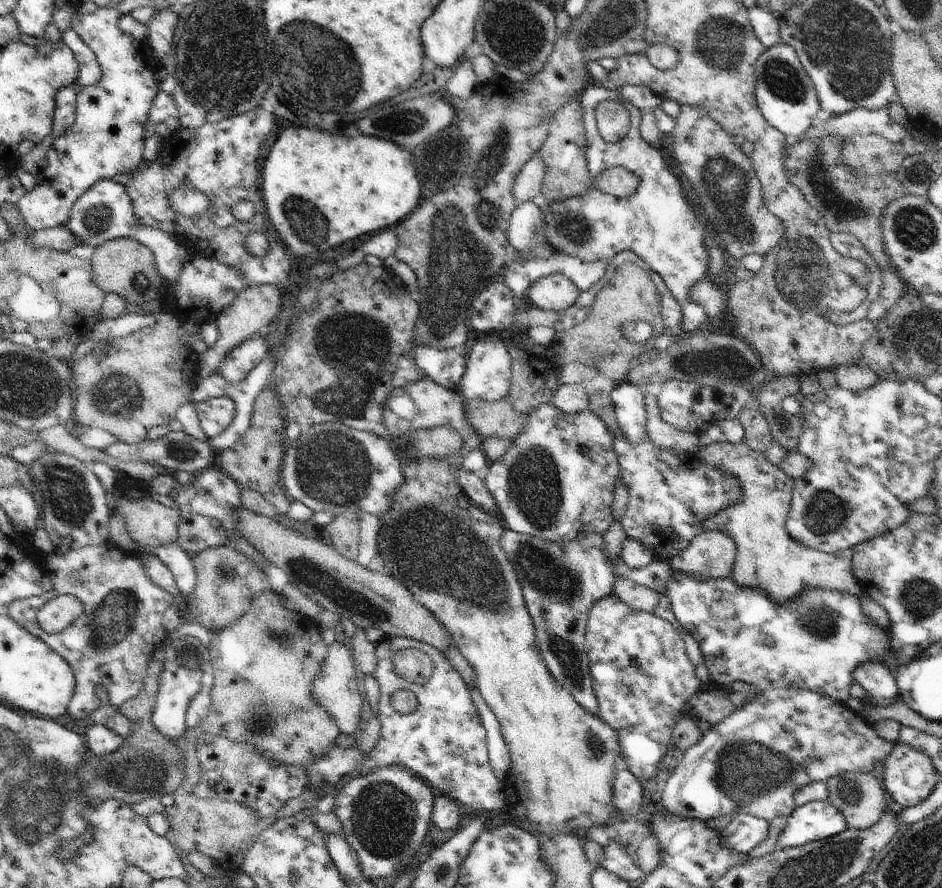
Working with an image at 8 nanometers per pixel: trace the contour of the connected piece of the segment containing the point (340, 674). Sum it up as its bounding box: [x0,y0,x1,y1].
[311,641,364,735]

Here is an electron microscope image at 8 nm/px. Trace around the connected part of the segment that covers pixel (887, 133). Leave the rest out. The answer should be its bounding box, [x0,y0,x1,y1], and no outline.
[800,107,925,142]

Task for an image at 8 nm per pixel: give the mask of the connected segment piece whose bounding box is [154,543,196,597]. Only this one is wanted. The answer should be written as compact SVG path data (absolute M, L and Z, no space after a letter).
M174 543L154 550L155 555L170 569L178 590L187 597L196 586L194 558Z

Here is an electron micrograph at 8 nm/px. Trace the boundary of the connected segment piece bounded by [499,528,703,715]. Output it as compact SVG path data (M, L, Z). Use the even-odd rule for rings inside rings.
M505 528L499 543L522 585L525 603L535 626L536 642L546 666L558 684L567 688L576 702L589 713L598 715L599 706L585 649L588 615L596 601L613 594L614 583L622 577L647 586L660 595L657 607L652 613L678 629L680 638L685 642L686 654L695 668L703 664L698 643L675 619L667 593L667 586L675 570L668 562L658 561L654 557L648 566L632 570L621 560L619 549L614 552L607 551L603 534L592 531L578 534L574 540L549 541Z

